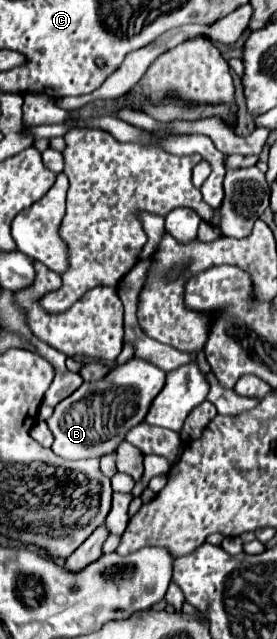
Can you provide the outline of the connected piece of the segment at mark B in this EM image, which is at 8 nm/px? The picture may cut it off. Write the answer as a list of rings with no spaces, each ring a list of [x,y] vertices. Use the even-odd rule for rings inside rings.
[[[130,359],[124,365],[116,365],[110,373],[92,383],[82,383],[70,397],[60,401],[48,419],[48,427],[54,435],[52,451],[68,461],[104,457],[116,451],[128,431],[142,423],[150,403],[164,387],[166,373],[142,359]]]

